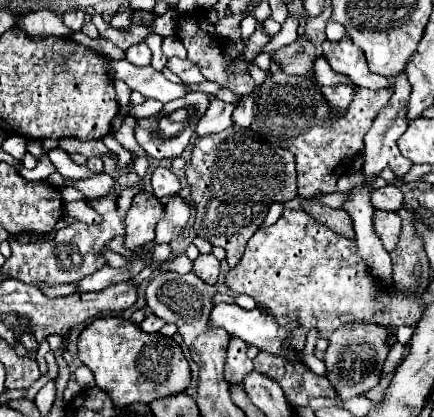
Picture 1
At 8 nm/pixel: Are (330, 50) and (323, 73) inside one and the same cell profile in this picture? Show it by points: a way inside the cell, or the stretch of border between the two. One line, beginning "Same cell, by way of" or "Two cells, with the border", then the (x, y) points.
Two cells, with the border (322, 57), (326, 59), (326, 62), (334, 72), (349, 76), (359, 89)

